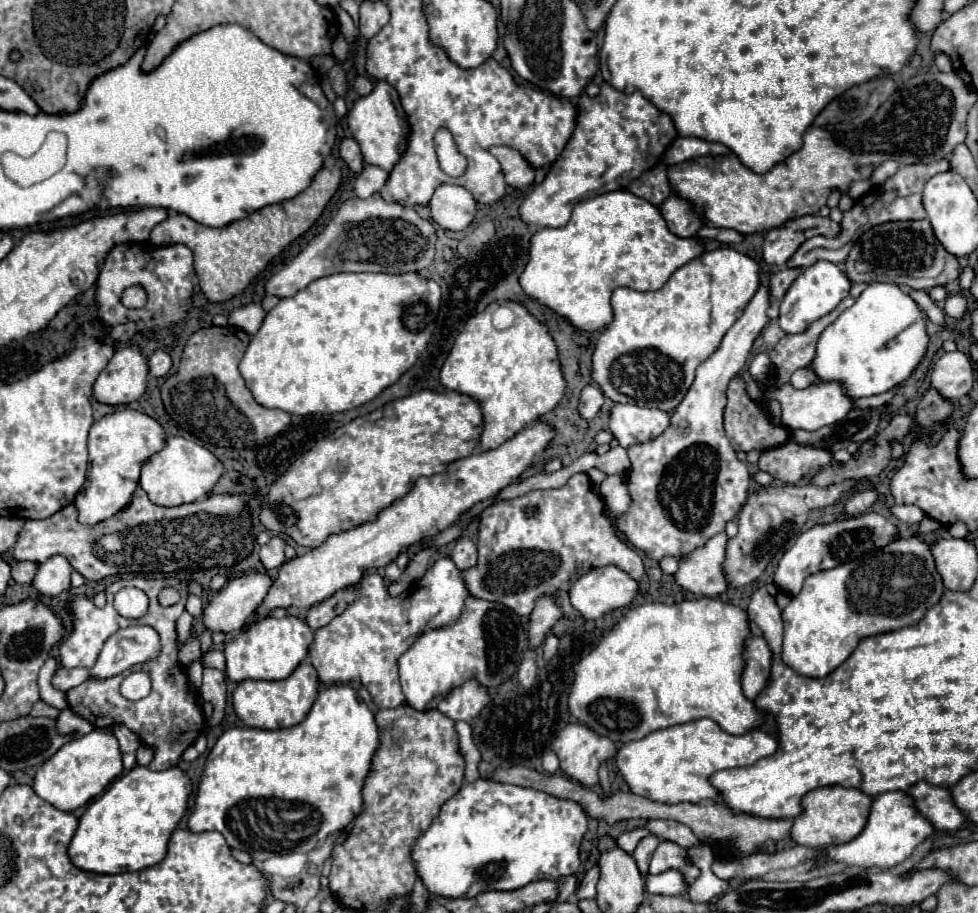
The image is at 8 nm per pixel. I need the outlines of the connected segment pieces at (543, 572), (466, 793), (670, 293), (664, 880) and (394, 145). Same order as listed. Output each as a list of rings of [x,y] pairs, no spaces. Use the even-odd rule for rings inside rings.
[[[576,473],[560,489],[530,491],[528,495],[516,497],[510,501],[500,501],[488,507],[480,517],[478,563],[468,571],[460,571],[460,577],[464,579],[464,585],[468,587],[468,593],[472,597],[498,601],[510,607],[512,611],[516,611],[516,615],[530,615],[538,597],[542,597],[544,593],[556,593],[564,609],[564,615],[570,619],[576,619],[578,613],[568,601],[568,589],[580,575],[588,573],[592,567],[606,567],[606,565],[620,567],[622,571],[632,575],[632,579],[636,581],[644,575],[642,557],[630,545],[618,539],[614,523],[608,519],[608,509],[602,497],[592,491],[592,483],[584,473]],[[528,505],[538,507],[538,513],[534,517],[526,517],[524,507]]]
[[[478,779],[466,783],[450,801],[444,803],[430,829],[418,837],[412,849],[412,859],[428,893],[442,897],[476,897],[482,891],[512,891],[532,881],[554,881],[564,875],[574,875],[580,865],[578,851],[584,833],[586,815],[578,803],[562,801],[528,787]]]
[[[718,247],[704,251],[700,257],[682,265],[672,273],[666,285],[658,291],[636,291],[618,287],[612,293],[614,319],[602,331],[592,355],[592,379],[600,385],[606,397],[614,403],[632,403],[640,407],[654,407],[672,413],[688,393],[696,367],[720,347],[726,331],[740,319],[748,301],[762,283],[760,265],[732,247]]]
[[[672,869],[660,875],[646,875],[646,881],[648,881],[648,893],[654,895],[682,895],[686,891],[682,873]]]
[[[378,81],[374,91],[370,95],[360,97],[354,103],[354,107],[348,111],[348,127],[352,131],[352,137],[360,143],[364,163],[382,167],[384,171],[392,171],[392,167],[400,161],[404,153],[404,141],[406,141],[400,117],[392,105],[388,89],[390,85],[386,81]]]

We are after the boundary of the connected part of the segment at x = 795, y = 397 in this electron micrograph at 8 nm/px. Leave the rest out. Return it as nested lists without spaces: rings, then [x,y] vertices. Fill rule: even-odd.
[[[786,383],[786,385],[770,389],[768,393],[770,393],[770,397],[780,401],[782,425],[788,429],[816,431],[820,427],[826,427],[826,425],[832,425],[832,423],[844,419],[844,415],[848,415],[848,411],[852,409],[852,399],[842,393],[842,387],[838,383],[816,383],[816,385],[810,385],[800,391],[794,389],[790,383]]]

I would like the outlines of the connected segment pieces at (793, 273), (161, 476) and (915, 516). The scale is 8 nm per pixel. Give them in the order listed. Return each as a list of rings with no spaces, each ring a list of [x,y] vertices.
[[[782,267],[778,273],[772,273],[770,275],[770,297],[782,299],[798,275],[800,275],[800,269],[790,269],[790,267]]]
[[[181,436],[166,437],[164,449],[142,463],[140,487],[148,493],[148,499],[152,503],[160,507],[176,507],[204,499],[220,479],[222,471],[224,471],[222,463],[200,443]]]
[[[892,505],[892,507],[890,507],[890,513],[892,513],[896,519],[900,519],[900,521],[904,521],[904,523],[908,523],[908,525],[920,523],[920,521],[924,519],[924,513],[922,513],[920,507],[916,507],[916,505]]]

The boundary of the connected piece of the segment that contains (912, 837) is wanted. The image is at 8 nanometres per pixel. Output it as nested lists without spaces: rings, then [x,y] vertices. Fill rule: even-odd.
[[[904,791],[882,793],[882,795],[874,797],[872,811],[870,811],[870,817],[868,817],[864,831],[856,839],[844,843],[844,845],[824,849],[824,857],[820,859],[820,863],[840,861],[846,865],[860,865],[860,867],[878,865],[880,869],[892,869],[898,863],[902,863],[904,859],[908,859],[912,855],[914,847],[920,845],[922,841],[926,841],[932,833],[934,833],[934,827],[916,809],[914,799],[908,793],[904,793]]]

